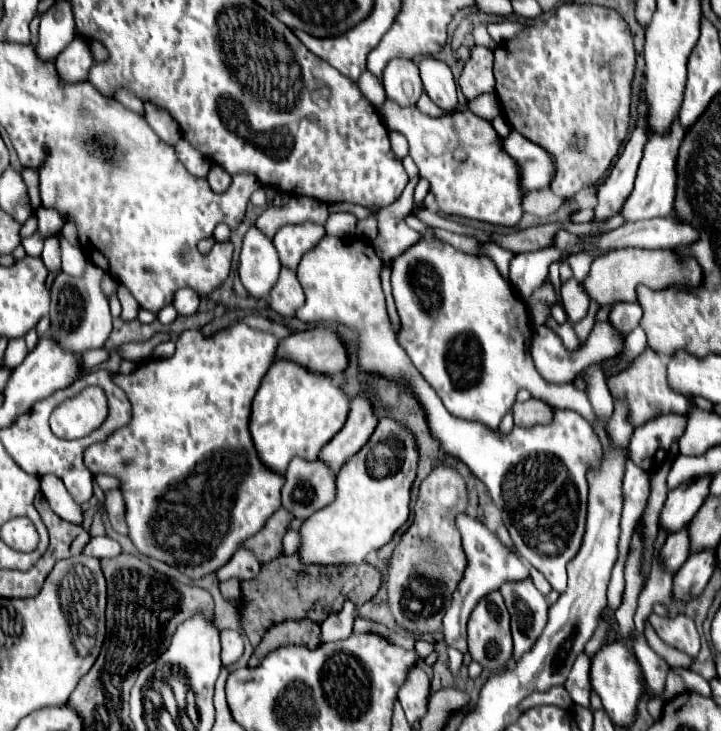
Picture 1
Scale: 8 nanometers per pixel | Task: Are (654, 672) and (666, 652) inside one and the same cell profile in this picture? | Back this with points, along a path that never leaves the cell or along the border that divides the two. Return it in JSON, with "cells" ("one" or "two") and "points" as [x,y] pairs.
{"cells":"two","points":[[644,634],[652,650],[654,650],[654,652],[656,652],[658,656],[661,656],[667,662],[668,666],[670,666],[671,669]]}

